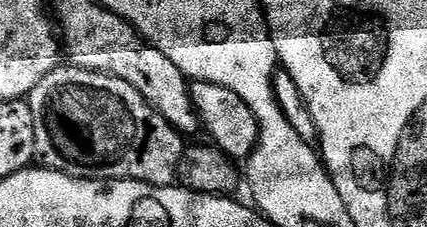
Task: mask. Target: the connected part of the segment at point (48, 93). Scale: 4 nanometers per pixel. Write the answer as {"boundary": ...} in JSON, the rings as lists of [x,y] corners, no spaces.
{"boundary":[[[61,65],[31,90],[29,102],[33,109],[33,133],[37,133],[35,154],[46,170],[60,171],[74,179],[136,179],[155,187],[169,187],[176,182],[185,150],[184,136],[153,110],[133,85],[96,71]]]}

